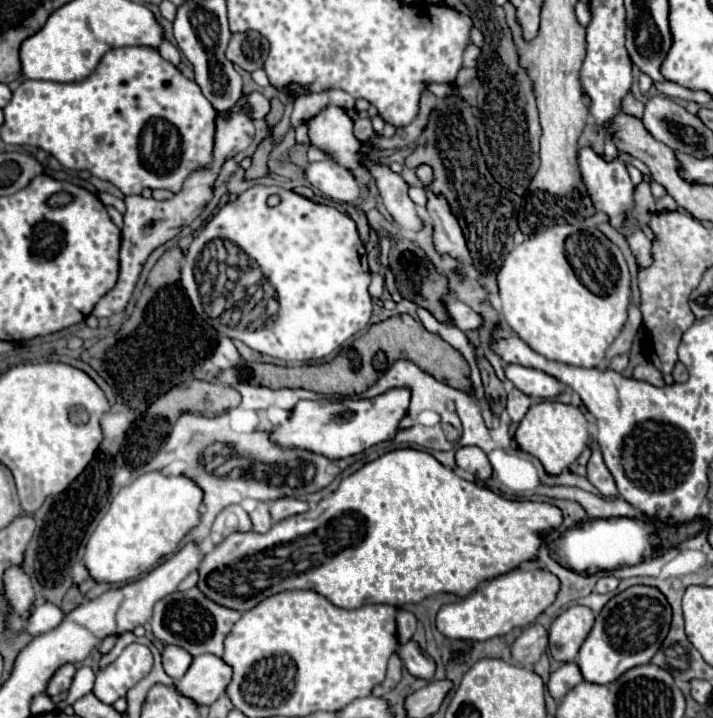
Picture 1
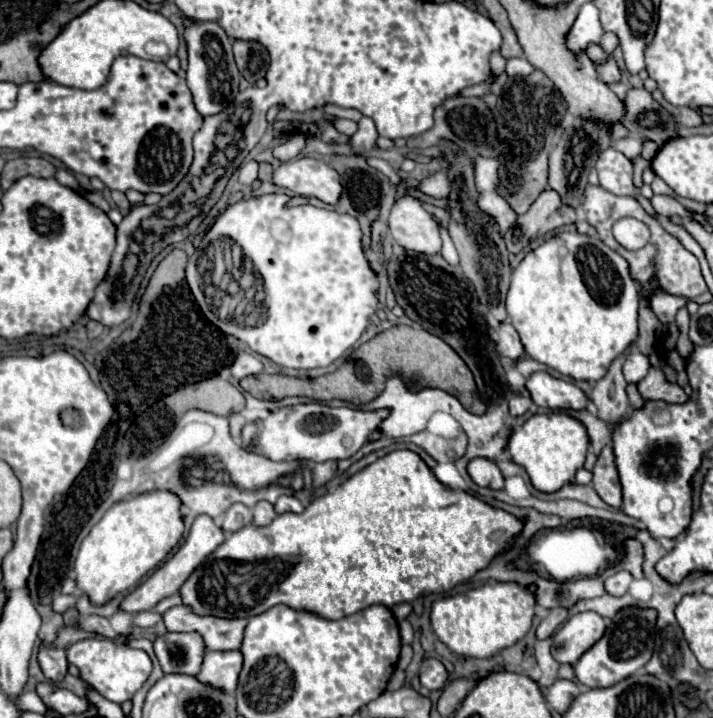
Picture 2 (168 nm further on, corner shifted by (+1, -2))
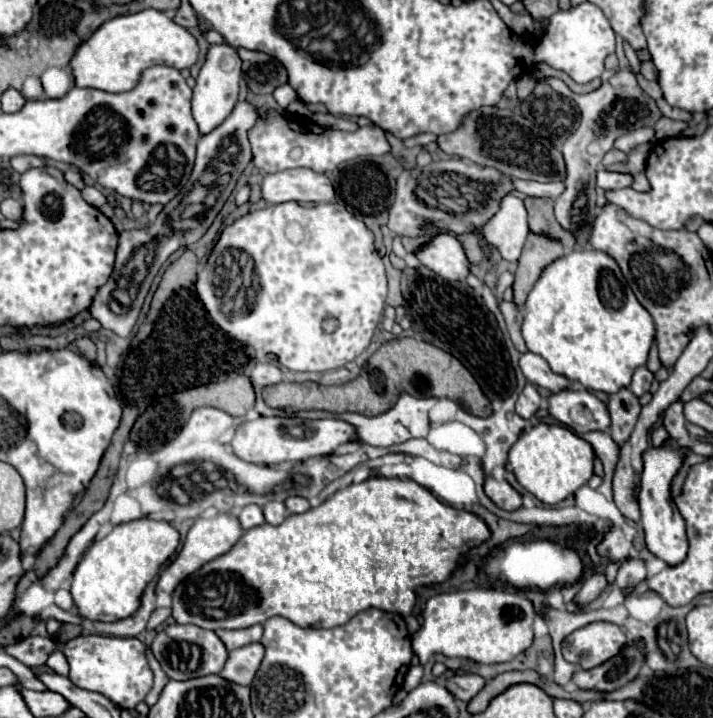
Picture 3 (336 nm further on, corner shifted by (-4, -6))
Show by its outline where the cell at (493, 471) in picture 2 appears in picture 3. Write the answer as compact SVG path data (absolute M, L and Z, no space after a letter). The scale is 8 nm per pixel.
M487 478L485 482L485 494L501 508L501 510L507 510L507 512L515 512L521 508L523 504L523 498L521 494L509 484L509 482L497 482L495 478Z

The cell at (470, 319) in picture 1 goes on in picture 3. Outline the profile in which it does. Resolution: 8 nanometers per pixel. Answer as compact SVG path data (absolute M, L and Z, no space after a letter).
M533 352L521 354L519 366L521 366L521 370L523 370L523 374L525 374L525 378L529 382L533 382L535 386L539 386L539 388L543 388L543 390L547 390L551 394L571 388L571 380L567 380L561 374L555 374L549 368L549 364L541 356L537 356Z

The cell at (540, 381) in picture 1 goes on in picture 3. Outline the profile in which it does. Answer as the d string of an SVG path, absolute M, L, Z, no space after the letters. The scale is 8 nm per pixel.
M561 390L549 398L549 414L577 434L607 430L611 418L607 406L587 390Z

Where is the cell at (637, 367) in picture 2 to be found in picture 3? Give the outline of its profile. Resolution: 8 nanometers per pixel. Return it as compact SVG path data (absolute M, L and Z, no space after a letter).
M637 368L637 372L633 374L633 380L631 380L629 390L639 398L639 396L643 396L645 392L649 392L651 382L653 382L653 374L651 374L647 368Z

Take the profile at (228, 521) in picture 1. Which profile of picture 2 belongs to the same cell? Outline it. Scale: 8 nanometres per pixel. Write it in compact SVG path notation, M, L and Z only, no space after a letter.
M234 504L234 506L228 508L226 518L224 518L220 528L226 534L230 534L230 532L236 532L242 526L248 526L248 524L252 524L252 510L248 506L244 506L244 504Z

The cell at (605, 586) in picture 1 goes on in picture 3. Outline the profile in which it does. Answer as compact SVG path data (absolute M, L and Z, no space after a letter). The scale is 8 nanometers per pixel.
M629 558L625 560L621 566L619 566L619 572L617 572L617 578L615 578L615 584L619 588L625 588L625 584L639 584L641 580L647 578L647 568L645 568L645 562L641 558Z

